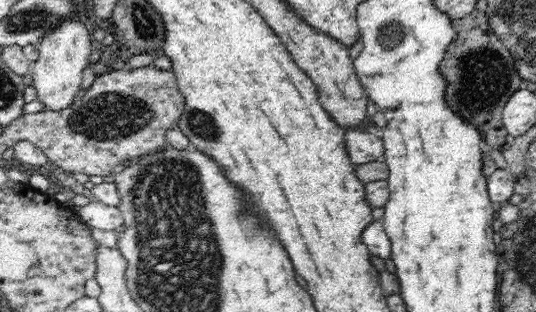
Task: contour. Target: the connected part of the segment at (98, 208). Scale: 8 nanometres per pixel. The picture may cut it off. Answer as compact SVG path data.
M90 201L84 206L76 207L75 211L91 229L116 231L124 224L124 217L117 207L108 206L100 201Z

